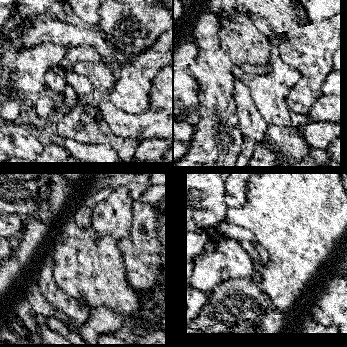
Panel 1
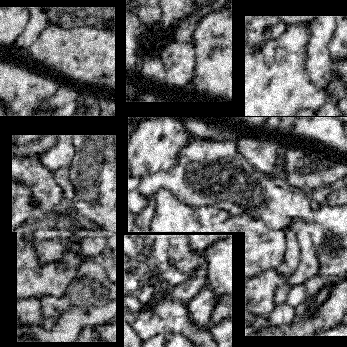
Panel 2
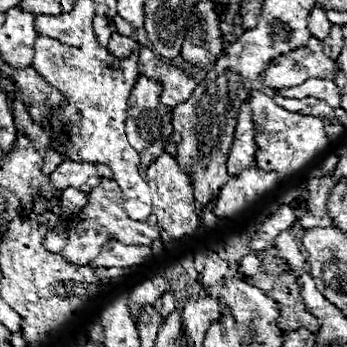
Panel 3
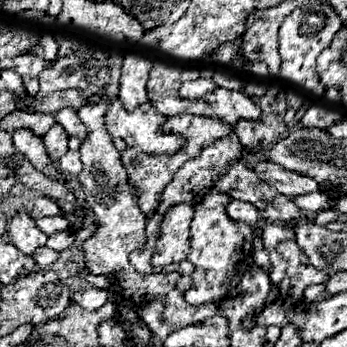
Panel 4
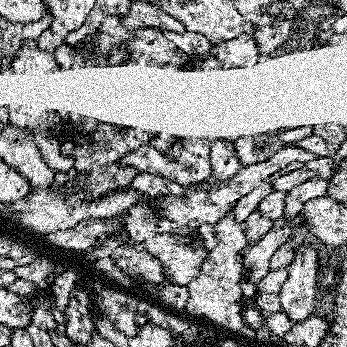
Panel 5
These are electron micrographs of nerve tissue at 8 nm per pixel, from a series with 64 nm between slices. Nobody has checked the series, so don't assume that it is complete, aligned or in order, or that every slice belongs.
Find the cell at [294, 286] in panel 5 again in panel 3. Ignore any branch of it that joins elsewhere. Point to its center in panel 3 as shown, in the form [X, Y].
[216, 266]

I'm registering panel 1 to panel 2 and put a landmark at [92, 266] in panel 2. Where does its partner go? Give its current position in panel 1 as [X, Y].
[87, 105]

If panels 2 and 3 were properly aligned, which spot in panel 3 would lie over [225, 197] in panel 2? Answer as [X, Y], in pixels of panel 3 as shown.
[223, 126]

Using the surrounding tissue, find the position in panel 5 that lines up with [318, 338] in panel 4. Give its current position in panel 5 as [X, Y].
[14, 328]

